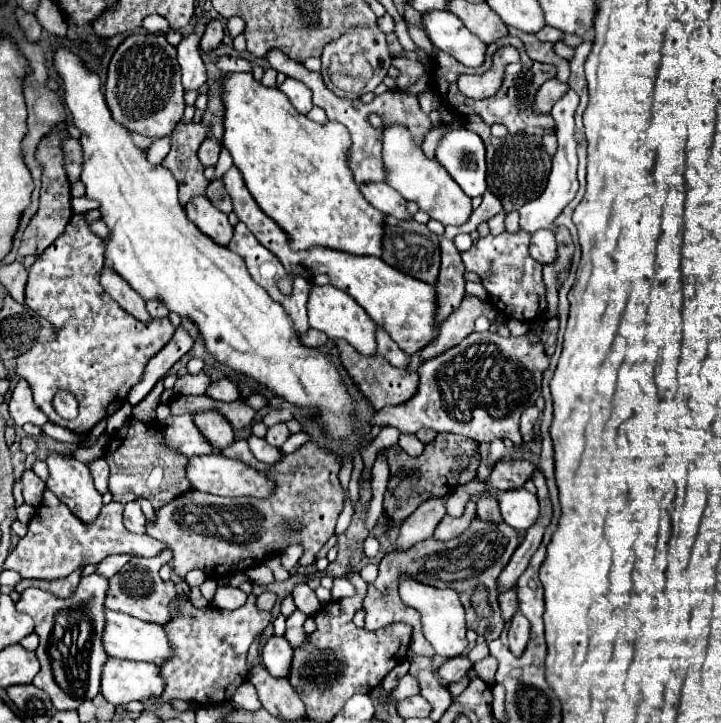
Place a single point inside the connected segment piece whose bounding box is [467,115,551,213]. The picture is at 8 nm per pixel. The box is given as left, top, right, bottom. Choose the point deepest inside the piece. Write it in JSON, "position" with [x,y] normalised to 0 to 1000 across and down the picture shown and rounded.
{"position":[718,228]}

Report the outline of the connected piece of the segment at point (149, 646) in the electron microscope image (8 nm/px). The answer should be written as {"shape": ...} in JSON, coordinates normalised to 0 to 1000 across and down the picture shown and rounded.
{"shape":[[[146,842],[146,870],[140,878],[143,898],[148,906],[165,909],[165,911],[187,911],[187,914],[207,914],[207,917],[226,917],[237,906],[237,895],[232,889],[232,878],[223,864],[218,862],[201,862],[196,856],[187,856],[182,851]]]}

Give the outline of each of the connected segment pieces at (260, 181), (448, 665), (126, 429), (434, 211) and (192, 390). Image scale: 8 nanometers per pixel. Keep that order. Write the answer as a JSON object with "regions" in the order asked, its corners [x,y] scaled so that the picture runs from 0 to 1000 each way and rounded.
{"regions":[[[[315,101],[304,112],[304,131],[307,131],[309,148],[312,148],[312,159],[309,159],[309,195],[307,195],[307,201],[320,212],[323,225],[334,237],[334,242],[340,248],[340,259],[345,261],[345,267],[356,278],[356,284],[368,292],[368,297],[381,303],[390,311],[390,317],[401,325],[404,342],[406,344],[429,344],[434,339],[448,339],[448,342],[470,344],[470,347],[490,350],[490,353],[520,353],[520,355],[526,355],[528,353],[528,303],[534,297],[528,292],[517,289],[506,278],[506,272],[498,267],[498,261],[495,261],[495,256],[490,250],[490,239],[484,237],[484,231],[479,225],[479,209],[484,206],[484,184],[479,181],[479,176],[473,176],[473,170],[462,170],[462,167],[454,167],[451,173],[434,170],[431,165],[426,165],[423,159],[417,159],[417,156],[412,156],[406,151],[406,145],[395,134],[395,129],[390,129],[384,120],[368,120],[362,112],[356,112],[351,107],[351,101]]],[[[637,906],[637,909],[620,911],[620,914],[606,925],[606,934],[609,934],[617,945],[626,945],[626,942],[637,942],[650,925],[653,925],[650,911],[642,909],[642,906]]],[[[179,580],[160,599],[157,610],[148,618],[146,635],[154,646],[151,679],[157,682],[157,693],[179,696],[187,687],[201,687],[218,704],[234,696],[240,685],[248,685],[251,679],[265,676],[262,665],[257,663],[259,632],[245,629],[245,624],[234,624],[232,618],[226,618],[218,585],[193,585]]],[[[515,159],[512,170],[528,178],[528,220],[534,231],[534,253],[553,264],[559,275],[576,278],[581,289],[595,295],[595,300],[610,306],[616,313],[638,313],[645,308],[656,292],[653,275],[639,264],[639,259],[634,259],[634,253],[626,248],[626,242],[617,237],[617,231],[612,231],[606,220],[595,220],[587,212],[584,201],[573,192],[570,181],[556,170],[534,173],[526,159]]],[[[273,516],[248,521],[240,541],[243,546],[282,546],[287,535],[290,535],[290,521],[284,516]]]]}

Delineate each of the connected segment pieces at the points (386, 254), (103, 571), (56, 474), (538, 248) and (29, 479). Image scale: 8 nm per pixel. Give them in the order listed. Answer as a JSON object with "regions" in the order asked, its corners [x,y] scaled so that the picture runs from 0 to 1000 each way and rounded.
{"regions":[[[[537,297],[534,308],[531,308],[531,353],[528,353],[528,358],[562,380],[570,380],[589,391],[603,391],[606,380],[609,380],[609,331],[612,328],[603,322],[598,322],[598,331],[595,331],[592,311],[584,311],[573,303],[553,306],[553,303]]],[[[157,768],[157,770],[146,770],[140,779],[135,779],[132,793],[135,793],[135,795],[143,795],[143,798],[160,795],[179,773],[182,773],[179,768]]],[[[65,627],[68,663],[65,674],[87,690],[96,704],[118,723],[129,721],[140,707],[140,682],[129,671],[129,660],[118,640],[107,638],[101,629]]],[[[748,317],[742,322],[736,322],[736,339],[734,339],[734,350],[739,358],[745,358],[748,364],[764,364],[770,361],[770,325],[764,317]]],[[[43,649],[32,651],[29,668],[32,668],[32,690],[35,690],[35,696],[43,698],[43,701],[51,701],[57,696],[62,668]]]]}

